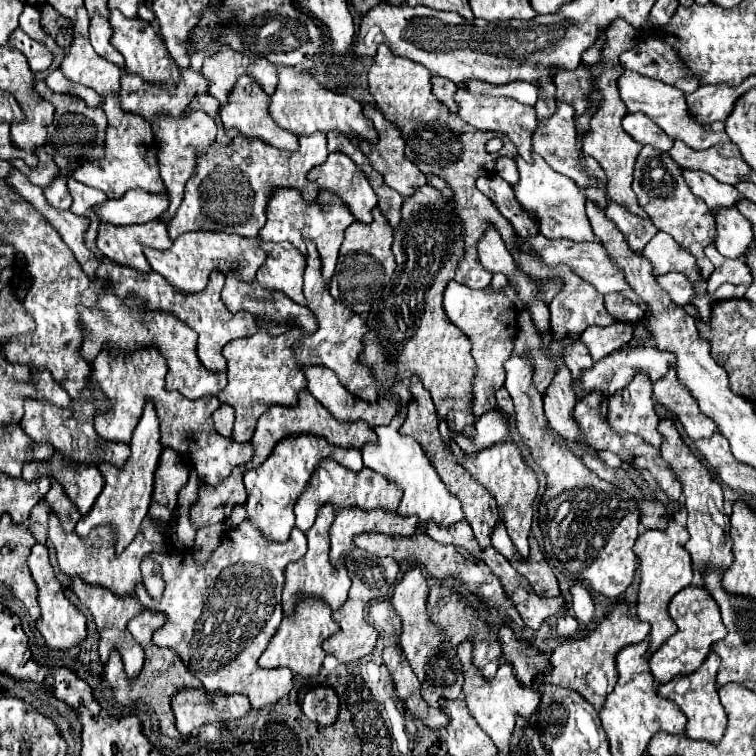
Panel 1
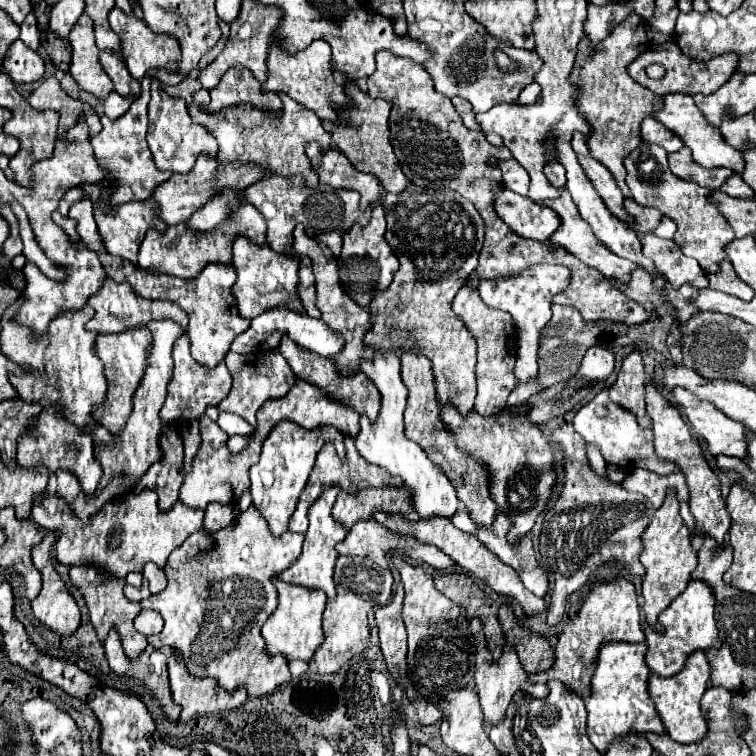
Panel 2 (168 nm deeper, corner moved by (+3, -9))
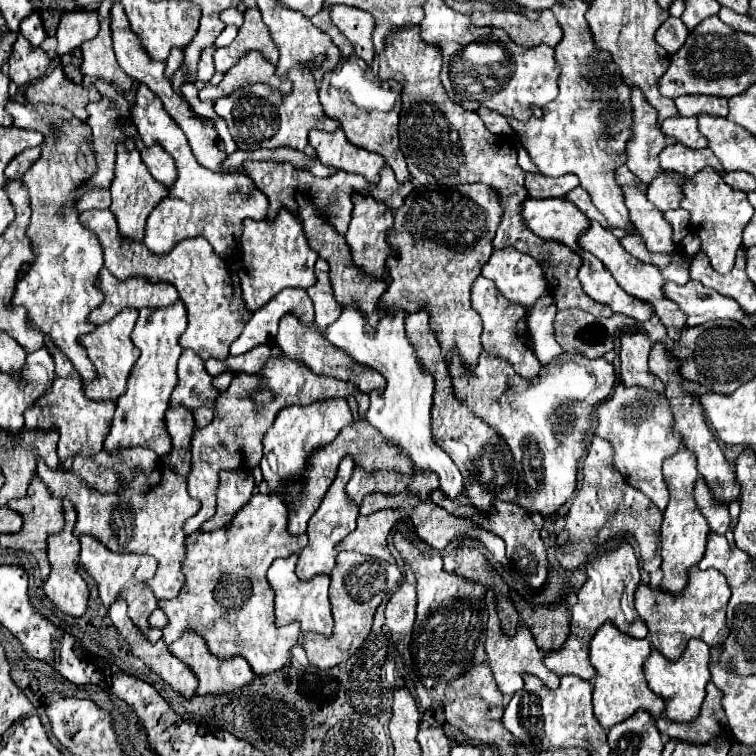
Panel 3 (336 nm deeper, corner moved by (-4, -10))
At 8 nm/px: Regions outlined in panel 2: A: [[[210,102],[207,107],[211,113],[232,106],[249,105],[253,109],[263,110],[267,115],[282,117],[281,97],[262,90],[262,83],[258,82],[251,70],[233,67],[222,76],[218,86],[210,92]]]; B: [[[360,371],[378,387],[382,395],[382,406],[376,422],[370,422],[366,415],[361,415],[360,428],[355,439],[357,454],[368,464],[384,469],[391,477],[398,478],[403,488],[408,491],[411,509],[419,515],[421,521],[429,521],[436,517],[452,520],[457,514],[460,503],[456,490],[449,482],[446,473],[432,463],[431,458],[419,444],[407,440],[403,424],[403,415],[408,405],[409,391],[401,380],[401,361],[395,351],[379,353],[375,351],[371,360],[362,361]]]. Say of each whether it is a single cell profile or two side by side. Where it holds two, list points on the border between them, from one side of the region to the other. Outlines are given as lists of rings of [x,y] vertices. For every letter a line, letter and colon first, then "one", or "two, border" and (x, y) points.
A: one
B: one

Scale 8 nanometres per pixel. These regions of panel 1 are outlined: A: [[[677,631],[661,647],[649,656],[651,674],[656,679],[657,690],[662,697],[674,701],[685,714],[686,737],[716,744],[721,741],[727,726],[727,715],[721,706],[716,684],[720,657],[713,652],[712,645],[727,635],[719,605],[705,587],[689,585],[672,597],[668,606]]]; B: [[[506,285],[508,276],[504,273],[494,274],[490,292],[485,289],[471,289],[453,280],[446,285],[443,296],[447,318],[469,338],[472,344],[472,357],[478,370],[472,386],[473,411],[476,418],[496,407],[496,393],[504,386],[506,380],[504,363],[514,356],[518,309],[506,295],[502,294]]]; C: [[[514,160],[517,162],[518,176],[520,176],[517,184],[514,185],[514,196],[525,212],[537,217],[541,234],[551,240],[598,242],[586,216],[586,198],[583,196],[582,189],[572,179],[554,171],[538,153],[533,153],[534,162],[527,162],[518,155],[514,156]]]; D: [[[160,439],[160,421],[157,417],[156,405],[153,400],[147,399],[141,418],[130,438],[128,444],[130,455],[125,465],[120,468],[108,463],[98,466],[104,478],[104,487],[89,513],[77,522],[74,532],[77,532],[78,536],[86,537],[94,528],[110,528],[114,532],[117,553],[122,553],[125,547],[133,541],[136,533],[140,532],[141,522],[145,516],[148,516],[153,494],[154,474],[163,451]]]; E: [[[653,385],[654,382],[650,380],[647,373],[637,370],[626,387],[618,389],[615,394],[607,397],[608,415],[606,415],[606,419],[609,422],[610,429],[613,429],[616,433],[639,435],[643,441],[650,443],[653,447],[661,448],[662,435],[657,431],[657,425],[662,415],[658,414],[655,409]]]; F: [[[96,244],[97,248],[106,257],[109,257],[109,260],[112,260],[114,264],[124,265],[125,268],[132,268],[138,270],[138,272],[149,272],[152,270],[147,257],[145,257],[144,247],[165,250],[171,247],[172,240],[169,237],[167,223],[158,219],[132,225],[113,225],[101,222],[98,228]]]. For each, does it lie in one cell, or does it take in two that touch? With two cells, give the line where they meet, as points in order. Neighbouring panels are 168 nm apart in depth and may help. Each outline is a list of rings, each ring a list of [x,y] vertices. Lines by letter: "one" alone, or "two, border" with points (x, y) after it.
A: two, border (711, 649), (702, 662), (689, 674), (675, 676), (657, 685)
B: one
C: one
D: one
E: one
F: one

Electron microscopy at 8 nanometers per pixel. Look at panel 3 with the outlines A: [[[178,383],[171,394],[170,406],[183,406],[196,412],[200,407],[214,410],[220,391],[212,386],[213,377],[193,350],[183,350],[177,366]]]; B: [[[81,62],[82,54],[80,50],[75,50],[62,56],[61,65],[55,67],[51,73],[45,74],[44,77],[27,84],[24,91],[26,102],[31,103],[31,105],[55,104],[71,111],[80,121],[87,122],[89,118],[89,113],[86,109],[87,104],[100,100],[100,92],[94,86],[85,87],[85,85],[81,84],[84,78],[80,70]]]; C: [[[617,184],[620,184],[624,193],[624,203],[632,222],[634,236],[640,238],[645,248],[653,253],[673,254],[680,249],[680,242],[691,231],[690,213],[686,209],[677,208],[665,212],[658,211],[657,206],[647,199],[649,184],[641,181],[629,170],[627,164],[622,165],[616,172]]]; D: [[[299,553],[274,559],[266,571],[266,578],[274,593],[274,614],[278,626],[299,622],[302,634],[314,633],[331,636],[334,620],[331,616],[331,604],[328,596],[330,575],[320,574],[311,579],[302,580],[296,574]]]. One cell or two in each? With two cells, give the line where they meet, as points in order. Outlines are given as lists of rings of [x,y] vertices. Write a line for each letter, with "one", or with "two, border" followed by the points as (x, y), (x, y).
A: one
B: two, border (61, 65), (64, 74), (70, 80), (80, 84)
C: two, border (664, 214), (664, 218), (672, 229), (673, 241), (679, 247)
D: one

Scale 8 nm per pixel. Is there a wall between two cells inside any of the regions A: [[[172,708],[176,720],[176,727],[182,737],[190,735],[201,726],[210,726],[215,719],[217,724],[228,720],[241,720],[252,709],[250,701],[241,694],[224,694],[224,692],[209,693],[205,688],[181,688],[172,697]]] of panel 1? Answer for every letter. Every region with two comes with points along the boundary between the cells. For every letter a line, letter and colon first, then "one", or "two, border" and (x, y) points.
A: one

